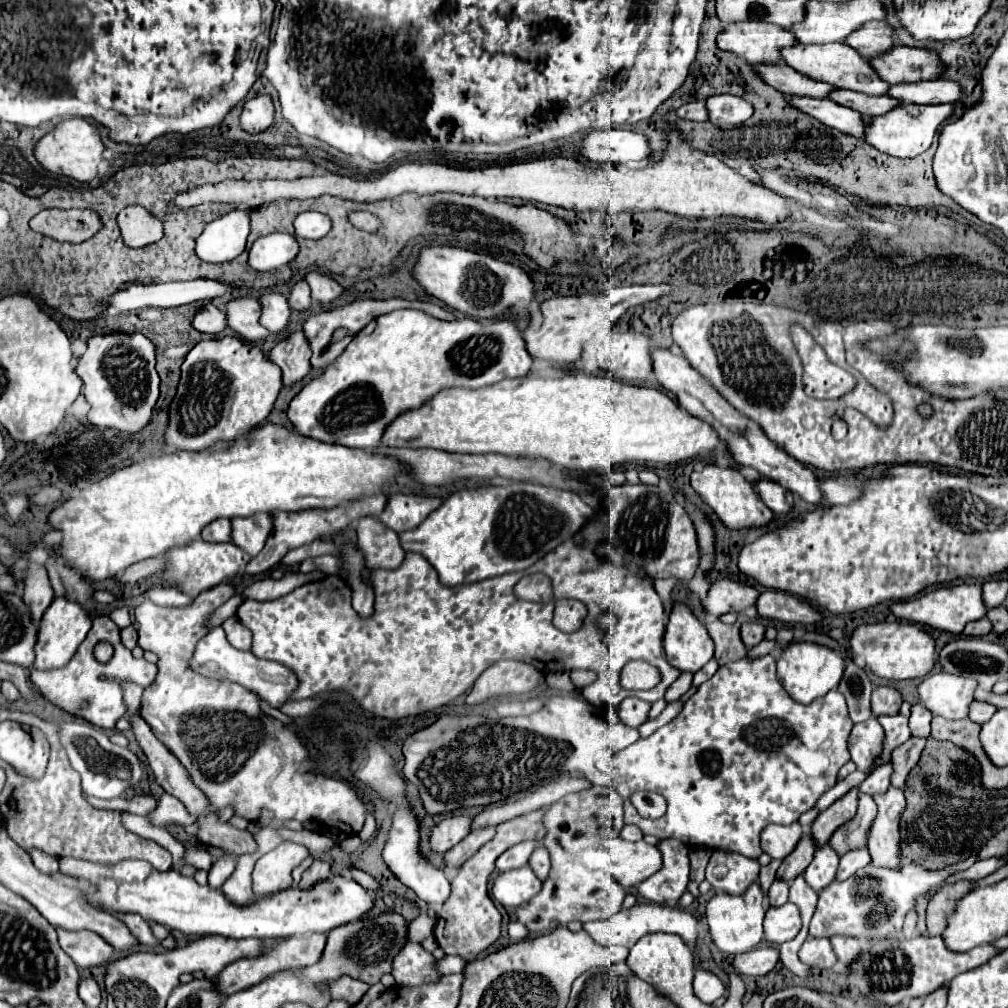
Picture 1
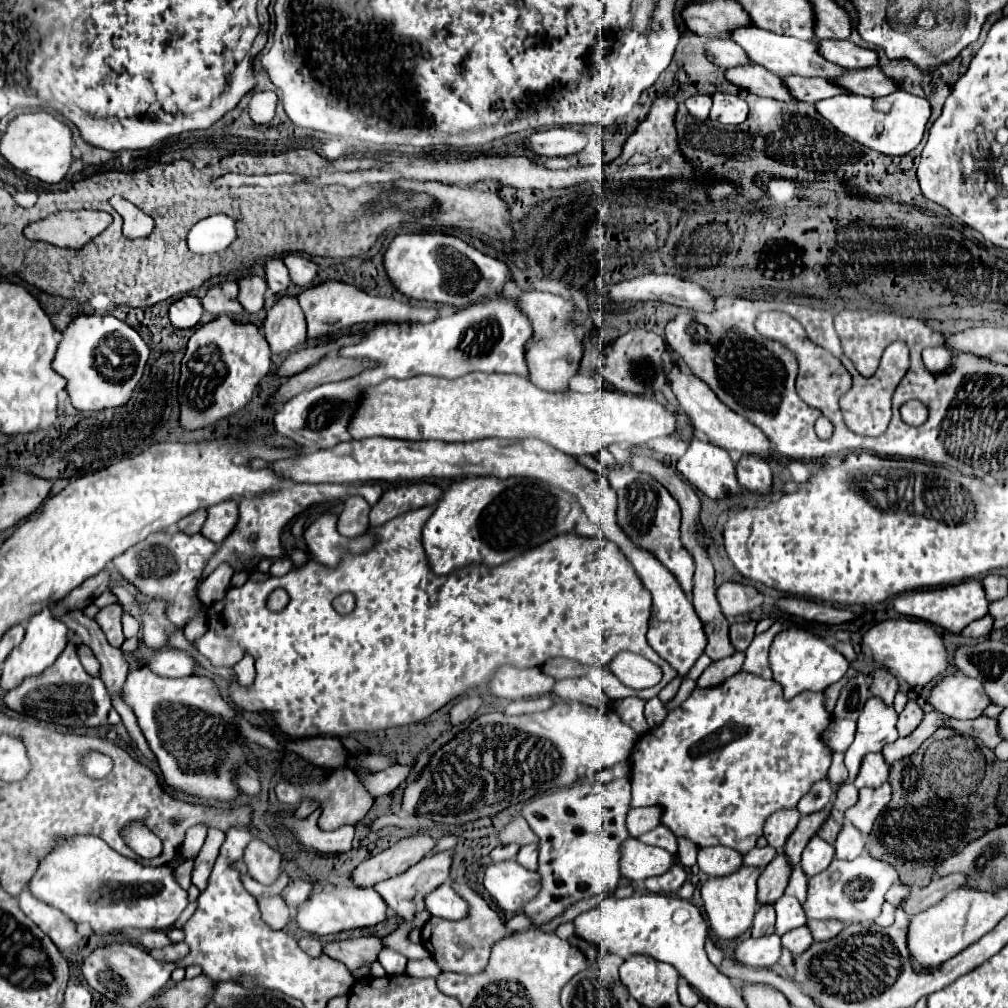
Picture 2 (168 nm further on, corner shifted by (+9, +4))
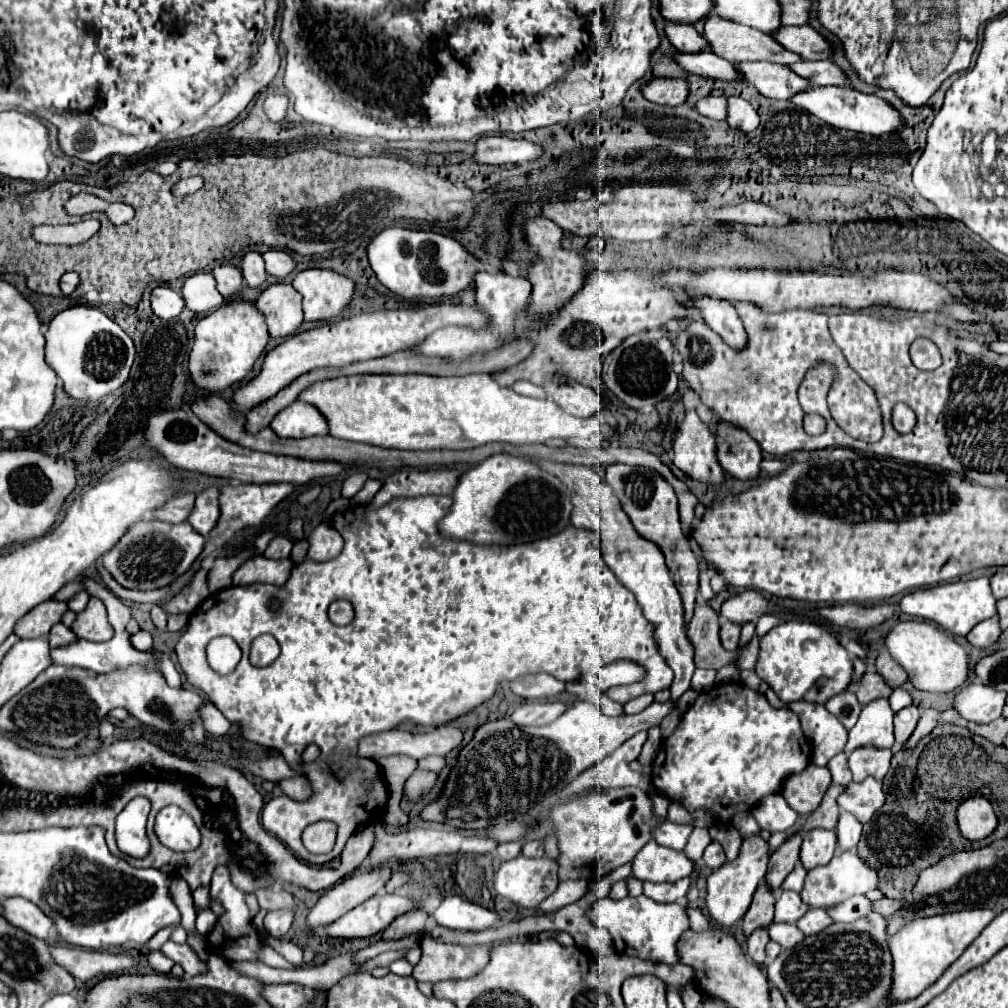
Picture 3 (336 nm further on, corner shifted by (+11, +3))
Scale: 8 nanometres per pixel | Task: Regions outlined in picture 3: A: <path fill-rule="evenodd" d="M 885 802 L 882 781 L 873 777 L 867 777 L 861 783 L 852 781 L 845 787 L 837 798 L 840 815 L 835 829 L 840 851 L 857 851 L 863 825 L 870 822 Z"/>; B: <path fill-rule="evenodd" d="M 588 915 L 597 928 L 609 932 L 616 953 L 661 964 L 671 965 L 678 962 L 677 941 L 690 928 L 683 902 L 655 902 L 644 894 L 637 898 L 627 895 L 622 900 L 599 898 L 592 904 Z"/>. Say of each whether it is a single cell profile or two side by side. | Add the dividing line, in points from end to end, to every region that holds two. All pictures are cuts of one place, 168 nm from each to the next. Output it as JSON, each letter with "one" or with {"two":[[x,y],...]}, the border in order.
{"A":{"two":[[840,811],[849,811],[862,825]]},"B":"one"}

